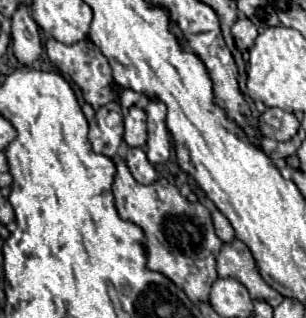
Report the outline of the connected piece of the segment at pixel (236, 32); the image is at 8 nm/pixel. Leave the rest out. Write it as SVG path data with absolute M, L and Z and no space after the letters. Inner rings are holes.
M240 18L232 26L231 34L237 48L248 50L250 44L252 44L252 40L257 38L258 31L256 26L248 18Z

